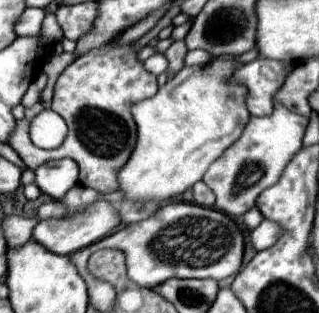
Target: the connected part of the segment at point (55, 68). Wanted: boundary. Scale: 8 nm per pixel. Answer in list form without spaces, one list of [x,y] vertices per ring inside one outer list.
[[[62,53],[62,55],[50,55],[44,65],[42,65],[42,71],[48,75],[48,85],[44,89],[44,101],[50,101],[52,97],[52,89],[54,89],[54,83],[58,79],[58,75],[64,71],[66,65],[72,63],[72,53]]]

